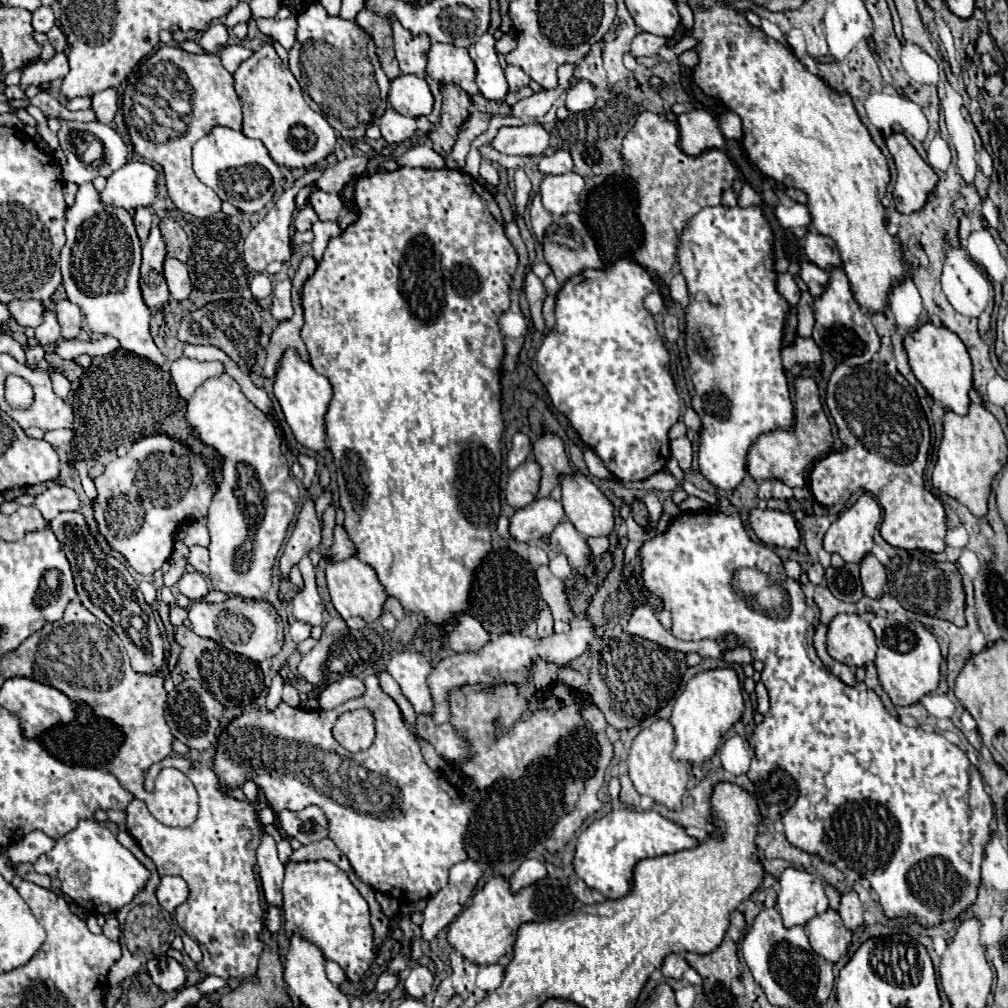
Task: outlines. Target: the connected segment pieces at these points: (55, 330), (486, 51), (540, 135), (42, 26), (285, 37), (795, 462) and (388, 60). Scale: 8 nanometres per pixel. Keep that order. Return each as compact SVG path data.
M45 311L43 323L35 329L35 339L37 339L39 345L43 345L43 347L53 347L53 345L57 345L57 341L61 339L61 327L59 327L59 321L57 321L55 313Z
M485 33L469 47L469 55L477 65L477 85L485 99L503 101L507 95L507 81L497 59L495 39L491 33Z
M539 123L501 127L491 145L507 155L541 155L549 147L551 133Z
M41 7L33 13L33 29L47 33L55 25L55 13L51 7Z
M255 19L257 27L261 29L263 35L275 37L285 49L291 49L295 43L295 29L297 21L295 19Z
M799 377L795 381L795 425L789 431L771 431L757 439L757 443L751 447L747 459L749 459L749 475L755 481L763 479L777 479L783 481L789 487L803 487L807 469L813 461L821 459L829 453L833 445L831 425L823 411L817 383L811 377Z
M363 9L357 15L357 25L367 31L367 35L373 39L375 43L375 53L379 57L381 69L385 71L385 75L389 77L389 81L393 81L395 77L399 77L399 65L395 59L395 51L393 51L393 37L391 37L391 25L387 25L387 21L383 17L373 15L371 11Z

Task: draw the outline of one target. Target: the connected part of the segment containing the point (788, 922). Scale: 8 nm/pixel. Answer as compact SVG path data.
M787 867L779 879L781 893L777 897L777 911L785 927L803 927L815 915L829 909L825 897L825 883L821 877Z

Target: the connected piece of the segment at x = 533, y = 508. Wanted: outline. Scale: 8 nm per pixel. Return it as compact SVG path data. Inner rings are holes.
M551 497L537 499L531 505L515 511L511 517L511 535L521 541L537 541L551 535L555 525L565 517L563 505Z

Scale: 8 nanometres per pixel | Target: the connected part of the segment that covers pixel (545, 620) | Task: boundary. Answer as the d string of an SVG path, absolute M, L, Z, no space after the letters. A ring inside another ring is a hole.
M543 609L537 615L537 635L539 637L547 637L551 633L553 633L553 617L551 617L551 611L549 609Z

